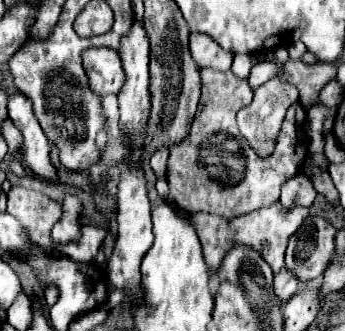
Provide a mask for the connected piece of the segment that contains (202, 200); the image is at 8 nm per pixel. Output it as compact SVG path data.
M201 70L201 100L189 136L169 148L167 182L169 202L187 212L211 212L223 218L243 216L279 200L281 184L301 172L309 156L305 136L305 110L299 102L291 104L277 136L275 152L259 158L241 136L235 114L251 104L253 92L247 80L239 80L231 70Z

